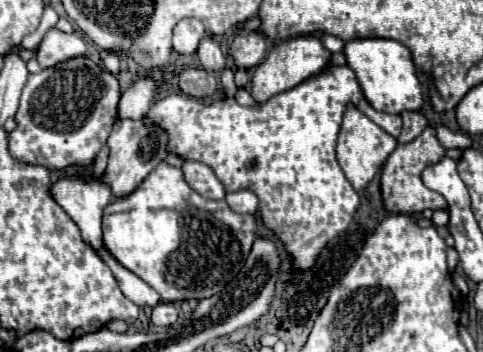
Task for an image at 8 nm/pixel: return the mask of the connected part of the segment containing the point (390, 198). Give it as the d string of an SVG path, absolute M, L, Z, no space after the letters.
M424 130L418 138L414 138L408 144L398 144L396 150L388 156L384 168L382 168L382 180L384 184L382 196L384 196L384 206L392 214L420 214L426 208L432 210L448 210L448 202L442 194L430 190L422 182L422 172L430 164L440 162L446 156L446 148L438 142L436 130Z

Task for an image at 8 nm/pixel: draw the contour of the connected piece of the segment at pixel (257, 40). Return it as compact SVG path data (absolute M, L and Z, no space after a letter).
M258 32L238 34L230 46L230 54L238 68L254 68L266 56L264 38Z

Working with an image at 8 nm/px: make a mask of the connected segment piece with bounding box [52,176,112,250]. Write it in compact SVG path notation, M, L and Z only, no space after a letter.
M62 176L52 186L54 200L76 222L86 244L94 250L102 246L102 210L112 202L110 188L96 178Z

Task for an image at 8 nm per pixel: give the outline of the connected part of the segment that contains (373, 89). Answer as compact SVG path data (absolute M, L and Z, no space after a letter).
M358 38L350 40L344 46L346 64L354 70L356 80L374 110L400 114L404 110L420 110L422 90L416 74L416 66L410 58L410 52L404 44L386 38Z

